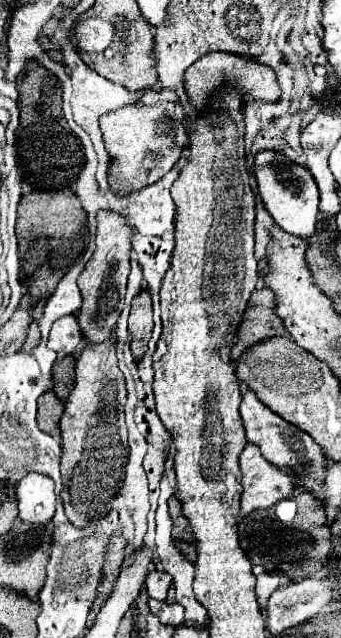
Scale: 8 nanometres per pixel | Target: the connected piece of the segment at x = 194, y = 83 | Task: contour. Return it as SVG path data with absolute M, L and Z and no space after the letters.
M211 52L211 54L205 54L199 62L191 64L185 70L185 88L187 88L187 94L193 102L193 106L203 110L207 106L207 96L211 96L211 92L215 88L219 88L219 84L223 84L223 80L231 80L231 84L235 84L235 92L239 92L241 100L245 96L251 96L255 100L277 102L279 96L281 96L279 80L277 80L275 70L271 70L271 66L259 64L259 62L255 62L251 58L245 58L245 56L239 56L239 54Z

